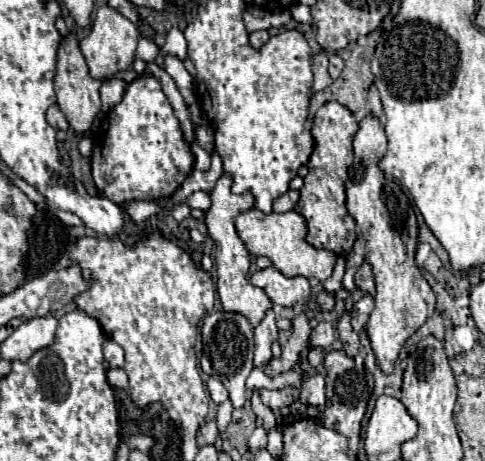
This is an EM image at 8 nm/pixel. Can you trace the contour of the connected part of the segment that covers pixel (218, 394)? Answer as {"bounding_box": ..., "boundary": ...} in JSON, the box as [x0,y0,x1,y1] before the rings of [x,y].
{"bounding_box":[207,379,229,405],"boundary":[[[209,379],[209,381],[207,381],[207,389],[209,389],[209,395],[211,395],[211,399],[215,401],[215,405],[221,405],[223,401],[229,399],[227,389],[225,389],[217,379]]]}

